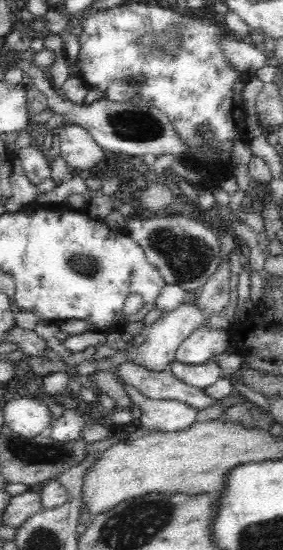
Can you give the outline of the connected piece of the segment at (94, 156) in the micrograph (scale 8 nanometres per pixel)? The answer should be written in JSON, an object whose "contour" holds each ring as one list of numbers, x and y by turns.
{"contour":[[70,124,58,131,60,156,74,172,87,174,102,161,102,148,94,141,90,132,81,125]]}

